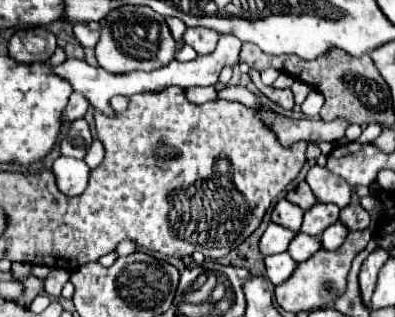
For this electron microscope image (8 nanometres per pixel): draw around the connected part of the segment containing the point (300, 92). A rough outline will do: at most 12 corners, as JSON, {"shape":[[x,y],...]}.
{"shape":[[305,82],[291,86],[295,104],[303,104],[307,94],[313,90]]}

